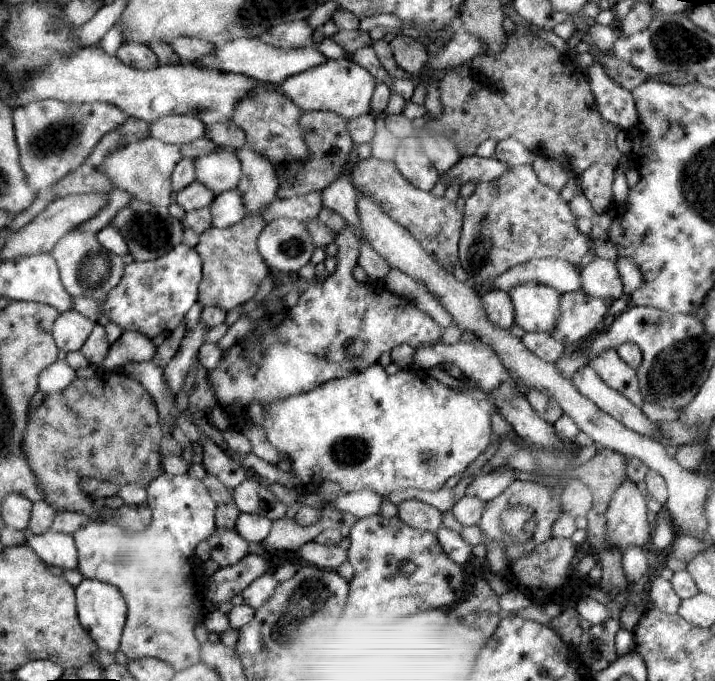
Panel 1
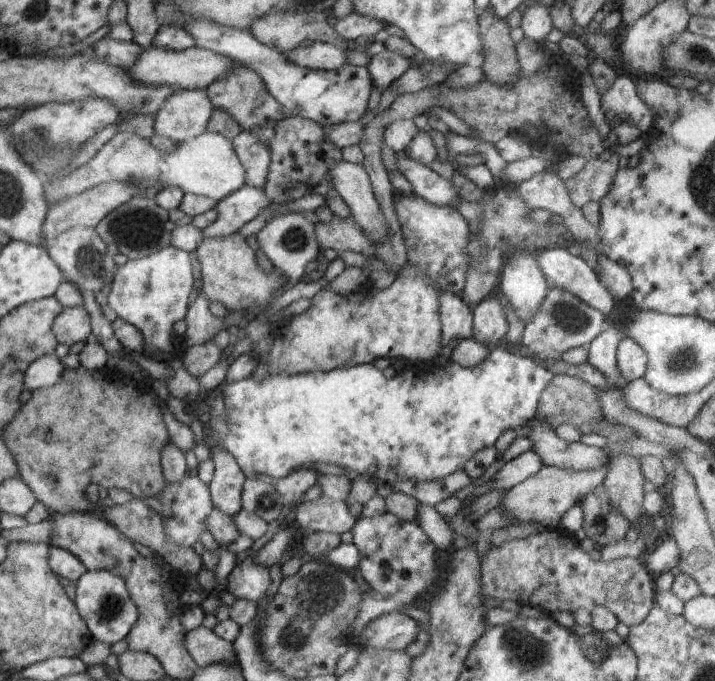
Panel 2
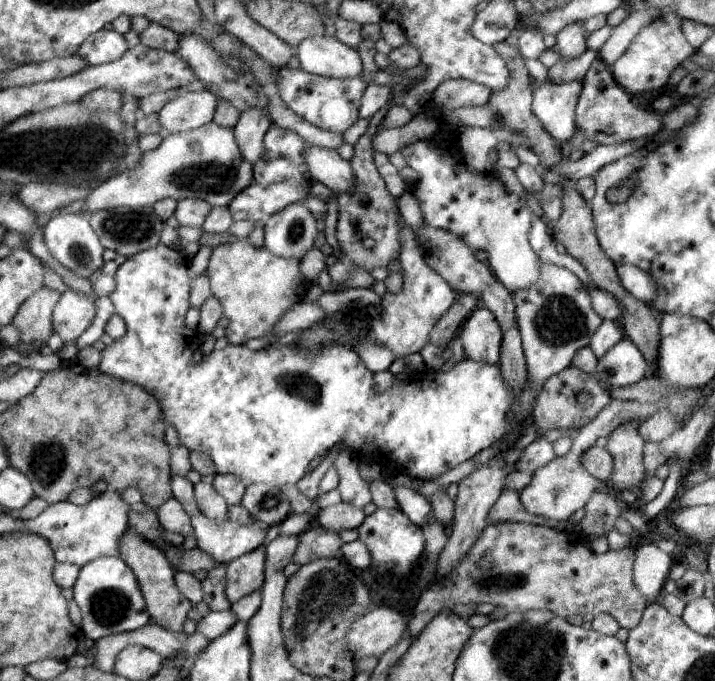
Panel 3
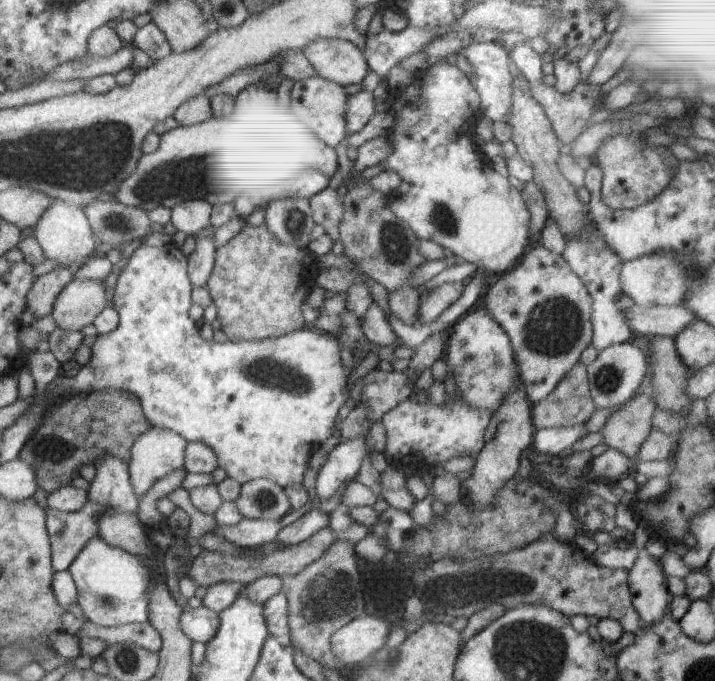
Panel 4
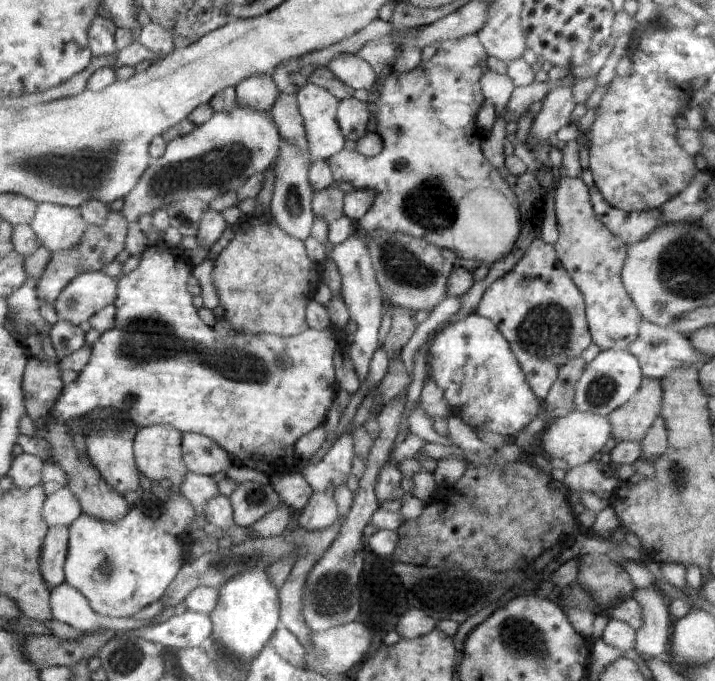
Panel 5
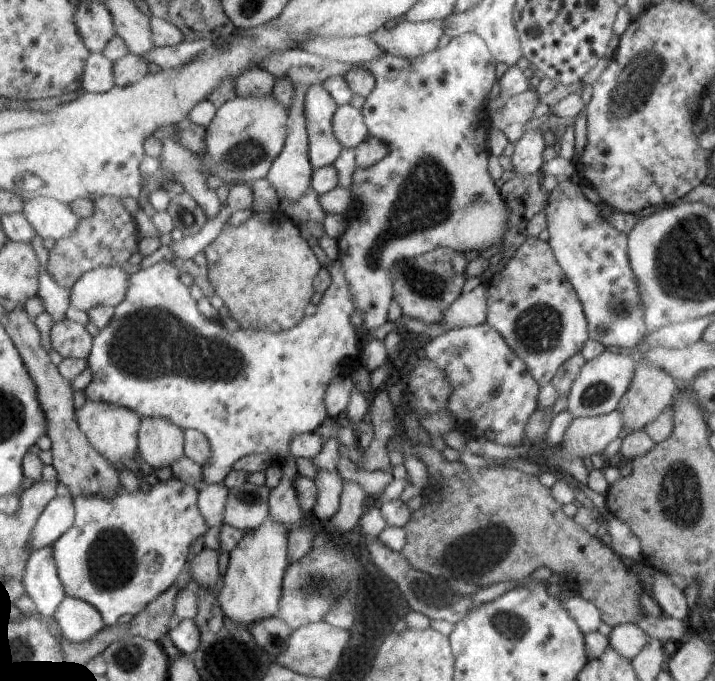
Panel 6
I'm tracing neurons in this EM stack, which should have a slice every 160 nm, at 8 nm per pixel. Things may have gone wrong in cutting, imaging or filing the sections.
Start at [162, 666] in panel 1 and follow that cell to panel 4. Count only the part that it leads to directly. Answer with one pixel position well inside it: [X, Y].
[130, 663]

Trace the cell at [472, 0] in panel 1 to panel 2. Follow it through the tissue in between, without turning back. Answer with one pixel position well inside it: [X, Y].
[500, 65]

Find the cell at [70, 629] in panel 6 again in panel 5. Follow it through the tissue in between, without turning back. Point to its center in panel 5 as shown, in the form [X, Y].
[70, 606]

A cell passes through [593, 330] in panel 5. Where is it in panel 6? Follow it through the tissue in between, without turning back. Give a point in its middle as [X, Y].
[595, 256]

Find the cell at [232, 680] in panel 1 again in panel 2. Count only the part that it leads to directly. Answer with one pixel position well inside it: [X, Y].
[206, 646]

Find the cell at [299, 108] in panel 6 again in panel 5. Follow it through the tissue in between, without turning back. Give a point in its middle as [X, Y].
[291, 206]

